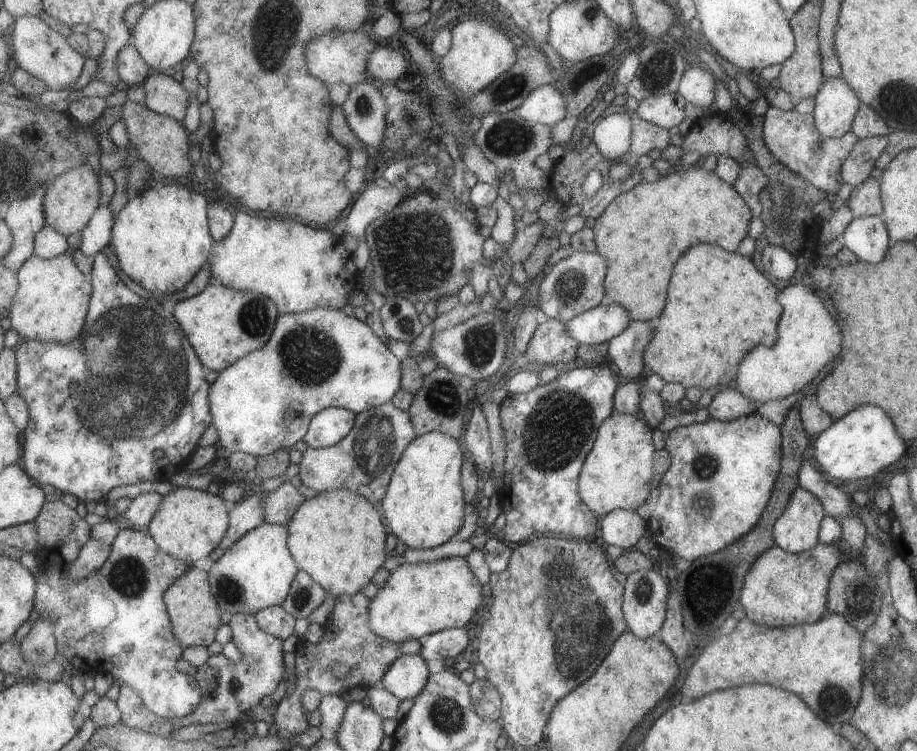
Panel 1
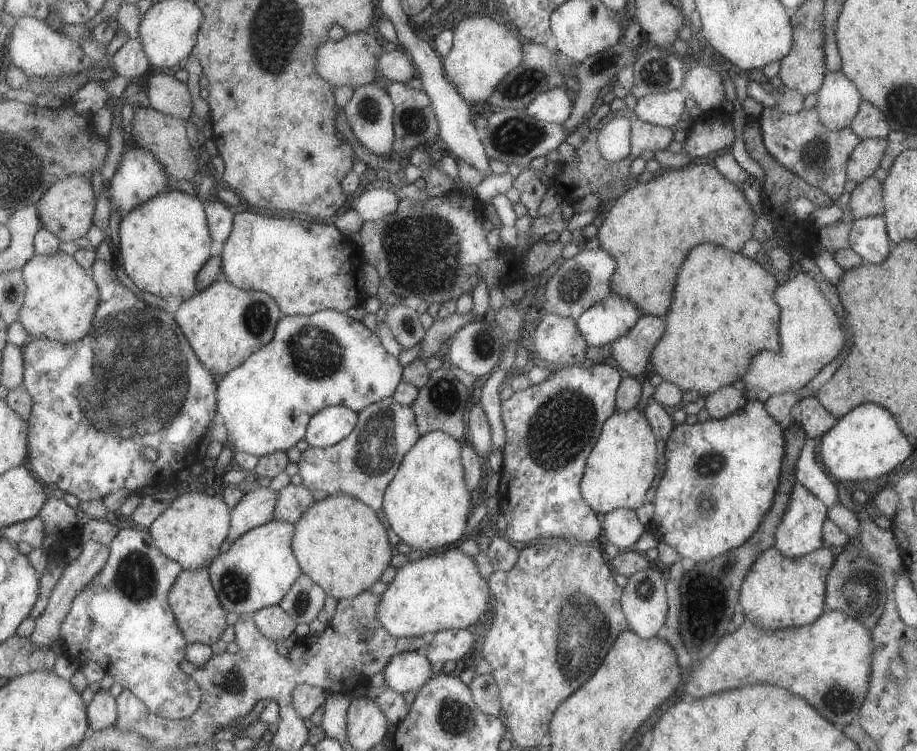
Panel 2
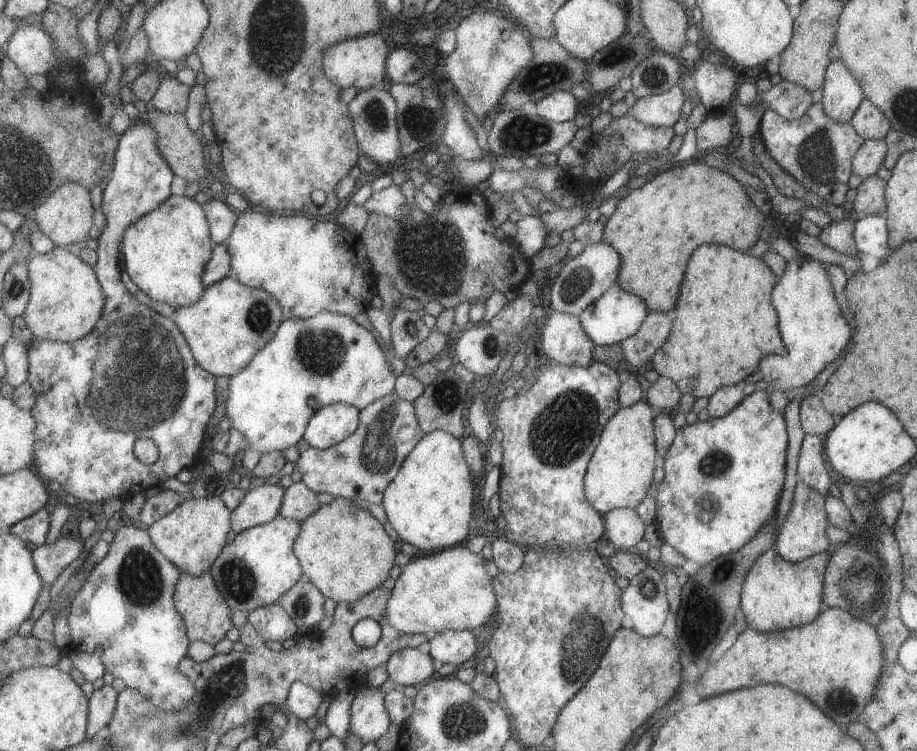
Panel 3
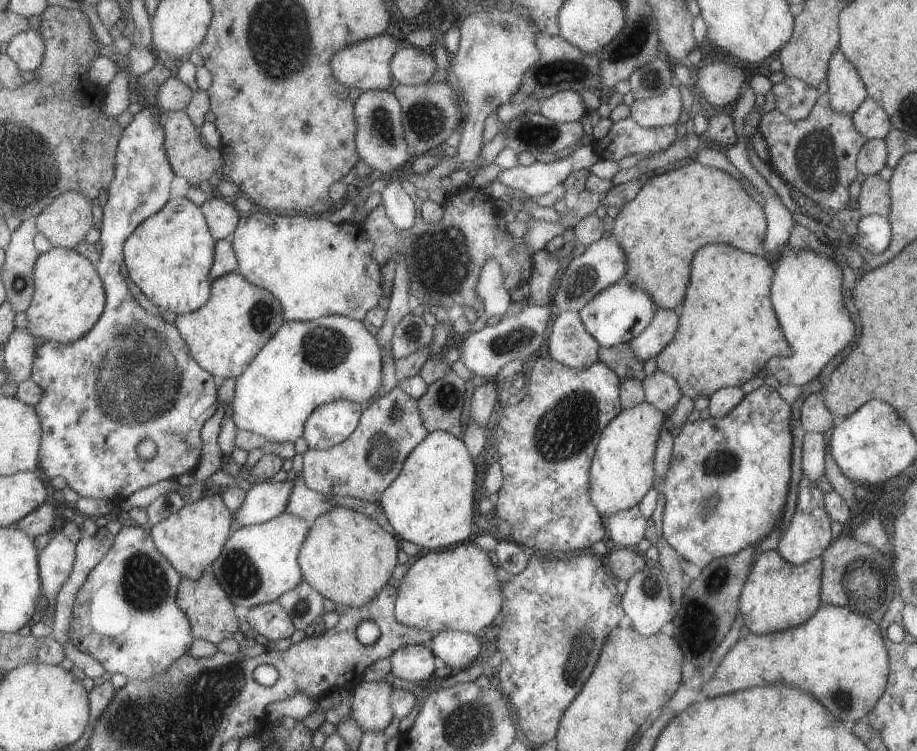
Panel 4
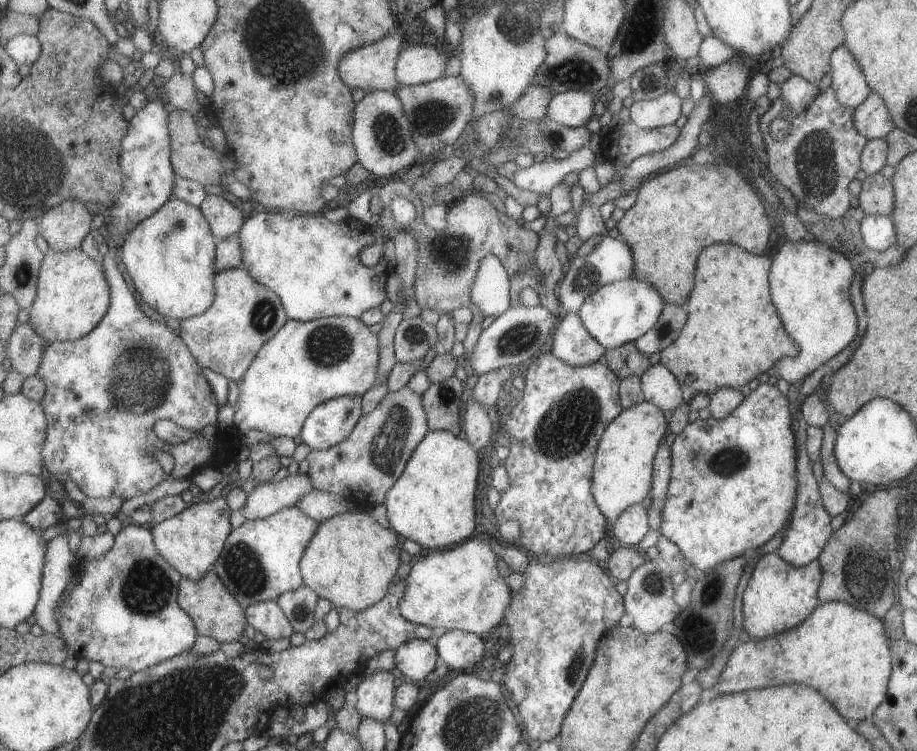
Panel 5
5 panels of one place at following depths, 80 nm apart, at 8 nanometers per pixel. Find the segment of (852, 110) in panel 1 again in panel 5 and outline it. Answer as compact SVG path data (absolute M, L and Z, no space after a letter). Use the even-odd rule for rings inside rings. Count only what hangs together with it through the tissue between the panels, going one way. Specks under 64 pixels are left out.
M843 44L830 54L830 74L836 99L844 107L855 108L871 92L856 60Z

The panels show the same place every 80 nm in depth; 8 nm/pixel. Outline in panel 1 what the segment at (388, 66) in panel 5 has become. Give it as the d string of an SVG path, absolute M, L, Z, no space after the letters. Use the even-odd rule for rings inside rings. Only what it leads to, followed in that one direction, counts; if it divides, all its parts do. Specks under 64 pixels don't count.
M342 31L336 38L327 33L305 45L306 67L315 78L328 87L338 82L351 87L369 79L366 70L368 56L377 47L377 41L357 31Z

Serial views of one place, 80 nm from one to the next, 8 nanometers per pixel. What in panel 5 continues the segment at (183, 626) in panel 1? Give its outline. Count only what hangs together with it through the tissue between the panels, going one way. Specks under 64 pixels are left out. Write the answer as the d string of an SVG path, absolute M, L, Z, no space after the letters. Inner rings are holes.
M213 568L209 569L201 580L195 582L180 577L176 601L183 612L191 617L199 636L211 637L220 644L237 640L243 634L243 628L247 625L244 609L240 607L234 596L227 592Z

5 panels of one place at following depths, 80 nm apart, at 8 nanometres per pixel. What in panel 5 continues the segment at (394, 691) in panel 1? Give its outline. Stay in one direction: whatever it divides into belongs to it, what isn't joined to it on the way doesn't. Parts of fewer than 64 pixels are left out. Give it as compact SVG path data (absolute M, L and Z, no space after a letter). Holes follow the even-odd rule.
M413 639L401 643L394 654L394 667L401 672L401 678L416 684L427 681L435 668L437 651L430 640Z

